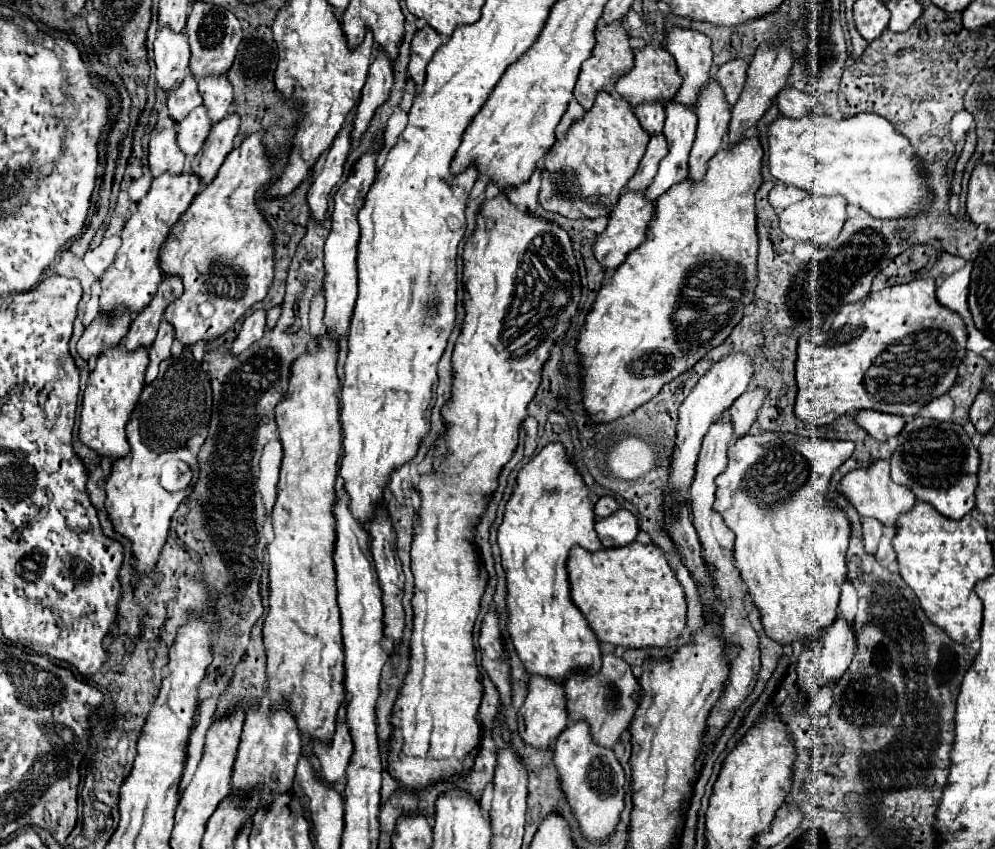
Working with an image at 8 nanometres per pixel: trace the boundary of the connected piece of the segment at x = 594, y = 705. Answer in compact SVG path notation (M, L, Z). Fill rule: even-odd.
M612 655L602 657L602 669L592 675L572 675L564 683L564 695L566 695L566 713L568 721L586 721L592 733L592 741L600 747L614 749L626 729L630 729L630 721L634 717L634 711L638 707L638 699L634 697L640 693L642 687L638 685L638 679L632 675L630 665Z

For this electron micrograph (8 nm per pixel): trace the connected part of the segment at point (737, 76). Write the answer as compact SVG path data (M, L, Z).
M732 59L718 69L716 81L722 87L728 105L734 105L736 99L740 97L740 91L746 81L746 71L748 71L748 61L744 59Z

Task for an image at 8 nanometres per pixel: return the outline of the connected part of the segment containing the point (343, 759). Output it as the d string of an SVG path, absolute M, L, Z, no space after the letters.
M340 723L336 727L336 733L332 737L332 743L312 743L312 749L320 761L320 771L322 771L322 779L326 785L338 783L340 779L346 777L346 767L350 763L354 745L352 745L352 737L348 733L348 727L344 723Z

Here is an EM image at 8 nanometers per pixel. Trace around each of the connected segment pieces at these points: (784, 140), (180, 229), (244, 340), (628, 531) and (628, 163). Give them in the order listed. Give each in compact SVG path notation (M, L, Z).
M792 87L776 95L776 105L782 115L768 127L768 169L774 179L816 195L844 195L850 205L878 219L904 217L932 203L928 177L918 173L910 141L884 117L874 113L858 113L850 119L816 115L822 109L814 99Z
M230 113L212 125L206 145L190 163L190 171L208 187L192 201L160 249L162 273L182 277L184 285L184 293L164 313L164 321L174 327L174 335L184 347L222 337L254 303L266 297L272 285L272 233L254 199L256 191L270 181L270 159L262 147L262 133L250 135L234 149L238 121Z
M254 311L252 315L248 315L230 347L230 355L238 355L246 351L254 341L258 341L264 335L264 325L266 325L266 311Z
M618 509L614 515L596 521L596 533L604 549L590 553L582 547L574 547L570 551L566 561L570 597L600 643L626 649L664 649L684 631L684 589L668 567L660 547L634 541L638 531L638 519L626 509Z
M600 91L594 107L588 109L582 119L574 121L566 129L564 139L556 141L544 157L540 205L566 219L608 217L618 203L620 191L636 173L648 141L644 131L640 131L632 105Z

